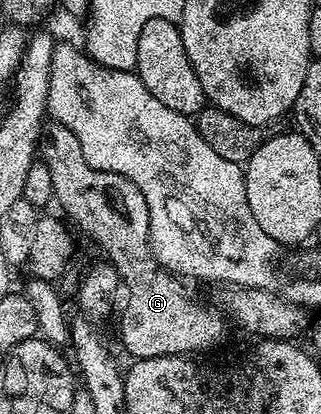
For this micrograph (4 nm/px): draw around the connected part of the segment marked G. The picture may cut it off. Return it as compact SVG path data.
M51 122L44 127L37 152L41 157L41 163L53 176L54 203L63 207L62 215L72 225L75 223L89 239L95 240L96 246L104 252L102 255L116 268L125 289L125 296L127 292L127 305L119 316L119 340L131 358L144 360L158 356L191 356L199 354L195 352L207 352L210 348L217 347L227 336L228 321L218 307L194 300L183 289L184 281L155 261L151 252L149 206L145 206L145 194L141 194L141 190L137 190L137 186L133 186L133 182L129 182L129 178L121 174L93 170L89 162L85 162L85 154L81 154L81 142L77 134L73 134L73 130L69 130L63 124Z

